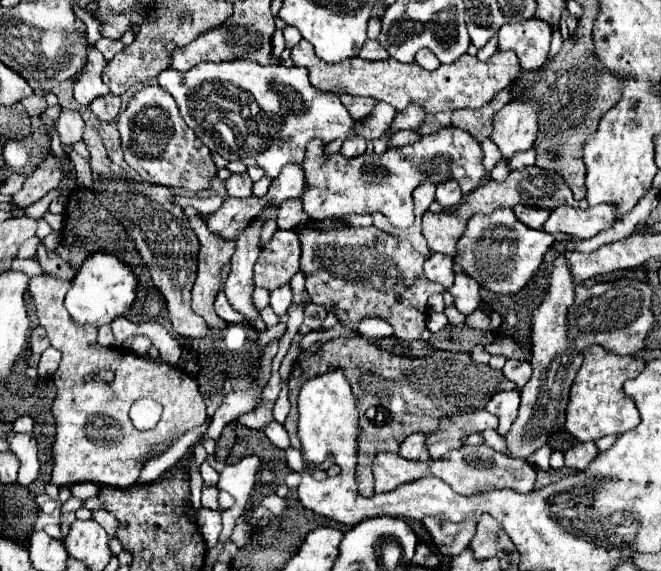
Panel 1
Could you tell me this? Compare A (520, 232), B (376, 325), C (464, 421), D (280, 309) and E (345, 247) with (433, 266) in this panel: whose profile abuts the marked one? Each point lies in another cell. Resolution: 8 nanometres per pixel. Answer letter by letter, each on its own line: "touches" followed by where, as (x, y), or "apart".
A: touches (451, 267)
B: apart
C: apart
D: apart
E: touches (431, 280)

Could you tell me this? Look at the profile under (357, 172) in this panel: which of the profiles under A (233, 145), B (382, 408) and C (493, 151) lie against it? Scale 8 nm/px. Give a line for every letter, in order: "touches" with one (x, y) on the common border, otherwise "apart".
A: touches (306, 145)
B: apart
C: touches (483, 157)

